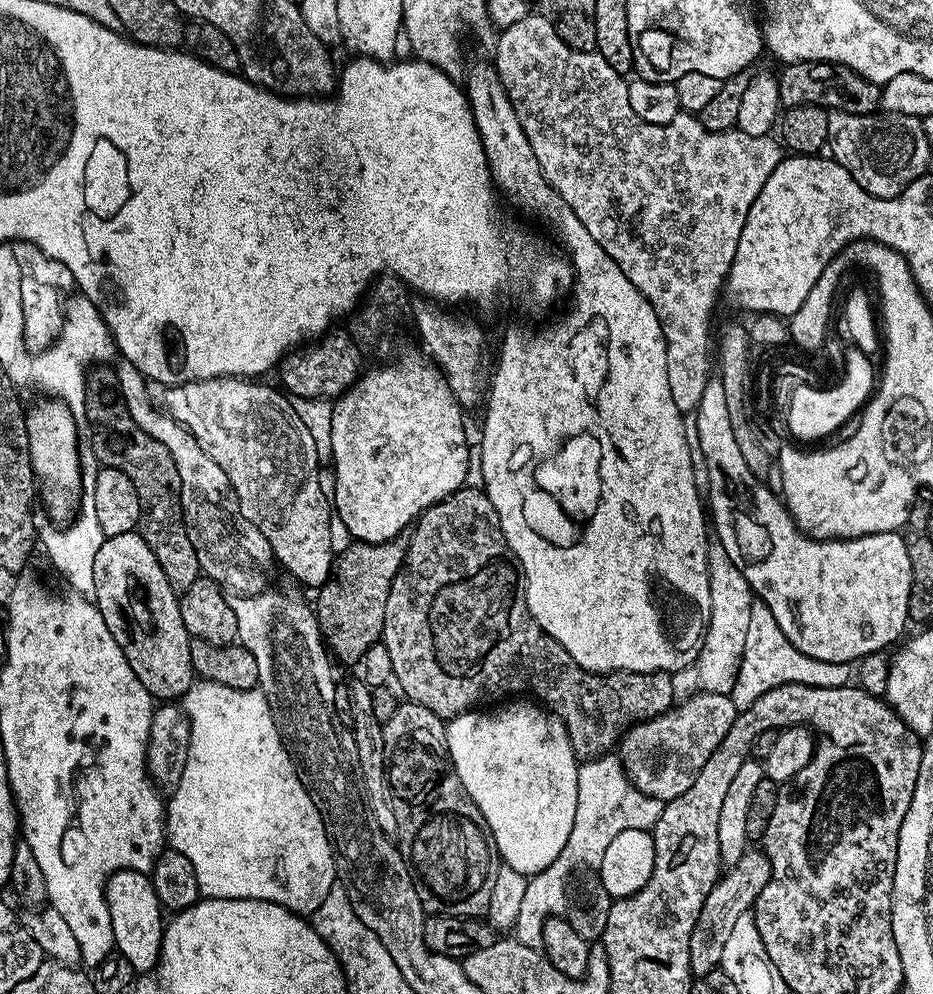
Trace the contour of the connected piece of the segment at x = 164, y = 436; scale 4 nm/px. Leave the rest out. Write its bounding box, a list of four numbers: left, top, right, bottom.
[116,362,274,594]

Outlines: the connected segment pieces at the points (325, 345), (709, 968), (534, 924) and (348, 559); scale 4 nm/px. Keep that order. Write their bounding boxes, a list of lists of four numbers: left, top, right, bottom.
[[279,330,362,399],[690,848,772,978],[515,755,663,949],[314,539,406,665]]

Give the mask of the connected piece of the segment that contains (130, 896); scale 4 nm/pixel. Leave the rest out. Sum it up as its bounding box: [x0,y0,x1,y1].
[104,867,166,974]

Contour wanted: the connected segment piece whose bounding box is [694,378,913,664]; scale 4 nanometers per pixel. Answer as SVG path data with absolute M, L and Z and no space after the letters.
M719 378L709 380L706 391L702 394L702 402L698 402L694 413L694 422L698 426L698 446L702 450L702 458L706 462L708 471L708 486L706 489L706 506L710 511L710 524L714 529L715 539L722 542L730 562L742 570L742 574L752 587L753 593L767 605L778 626L784 632L792 645L800 653L806 654L820 661L830 661L832 664L853 663L859 661L874 652L881 652L894 643L902 634L906 624L909 623L908 600L913 584L913 572L908 555L908 548L905 544L904 536L899 532L879 532L878 534L859 536L856 539L844 540L815 540L805 535L796 524L796 519L788 513L787 504L783 503L779 495L776 496L767 487L765 481L759 480L754 474L750 474L750 466L746 466L746 458L742 458L742 450L738 446L738 441L734 439L734 426L730 426L730 414L726 410L726 390L722 390L722 382Z

